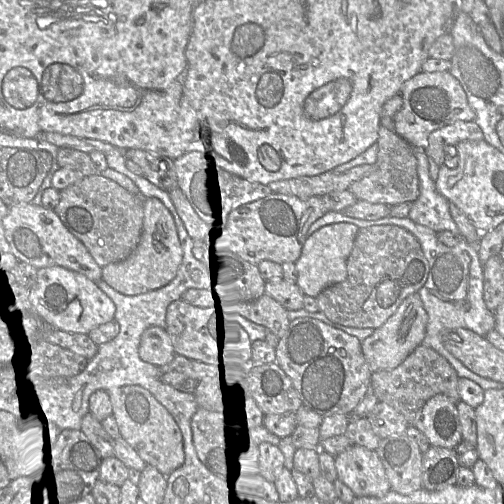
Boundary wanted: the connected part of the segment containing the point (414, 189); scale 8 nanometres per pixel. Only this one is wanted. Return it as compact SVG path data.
M380 125L378 131L377 160L374 170L367 176L353 182L349 190L358 200L371 203L382 203L394 206L402 202L414 202L420 194L420 181L417 173L417 159L414 147L394 130Z

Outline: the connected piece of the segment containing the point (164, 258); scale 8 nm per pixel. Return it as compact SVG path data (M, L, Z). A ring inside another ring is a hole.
M157 198L144 199L143 210L142 234L136 249L125 260L102 268L102 281L126 296L135 296L166 286L175 278L183 260L182 243L170 211Z

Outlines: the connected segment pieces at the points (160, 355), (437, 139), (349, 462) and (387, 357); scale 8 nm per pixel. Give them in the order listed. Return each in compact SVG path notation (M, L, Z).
M152 326L141 335L140 358L156 367L162 367L174 360L174 349L164 328Z
M456 121L431 132L428 136L426 155L439 166L443 165L446 155L457 155L455 146L462 141L482 141L484 135L475 121Z
M352 444L334 458L338 479L348 486L355 496L383 496L391 486L384 466L375 450Z
M418 293L405 298L396 312L373 334L362 341L364 357L373 372L392 370L399 366L407 356L422 344L426 335L428 315L423 308Z

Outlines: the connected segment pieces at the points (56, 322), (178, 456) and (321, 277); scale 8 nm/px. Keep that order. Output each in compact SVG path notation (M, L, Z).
M60 266L38 269L37 284L33 288L36 313L49 329L73 334L89 335L95 328L114 320L115 304L99 288L81 273Z
M138 385L109 390L113 417L122 438L147 464L154 466L164 476L170 475L185 461L183 438L179 426L167 409L146 389Z
M339 222L321 227L307 237L302 253L296 261L297 285L304 295L317 297L327 287L347 278L347 259L353 249L359 227L348 222Z

